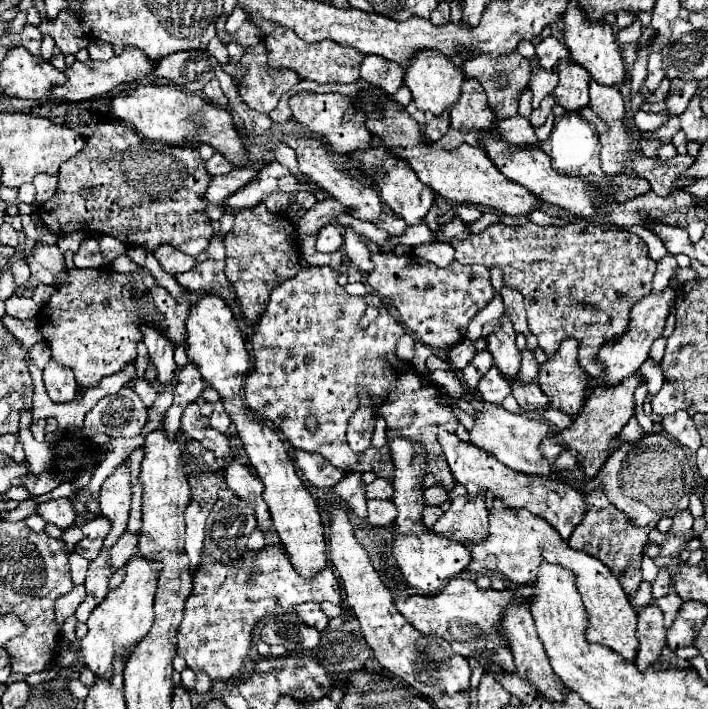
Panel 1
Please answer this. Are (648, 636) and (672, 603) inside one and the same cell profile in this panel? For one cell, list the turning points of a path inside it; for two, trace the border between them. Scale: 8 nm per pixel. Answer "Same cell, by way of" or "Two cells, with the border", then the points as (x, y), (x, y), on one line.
Two cells, with the border (655, 603), (662, 609), (662, 614), (664, 615), (664, 626), (667, 628)

